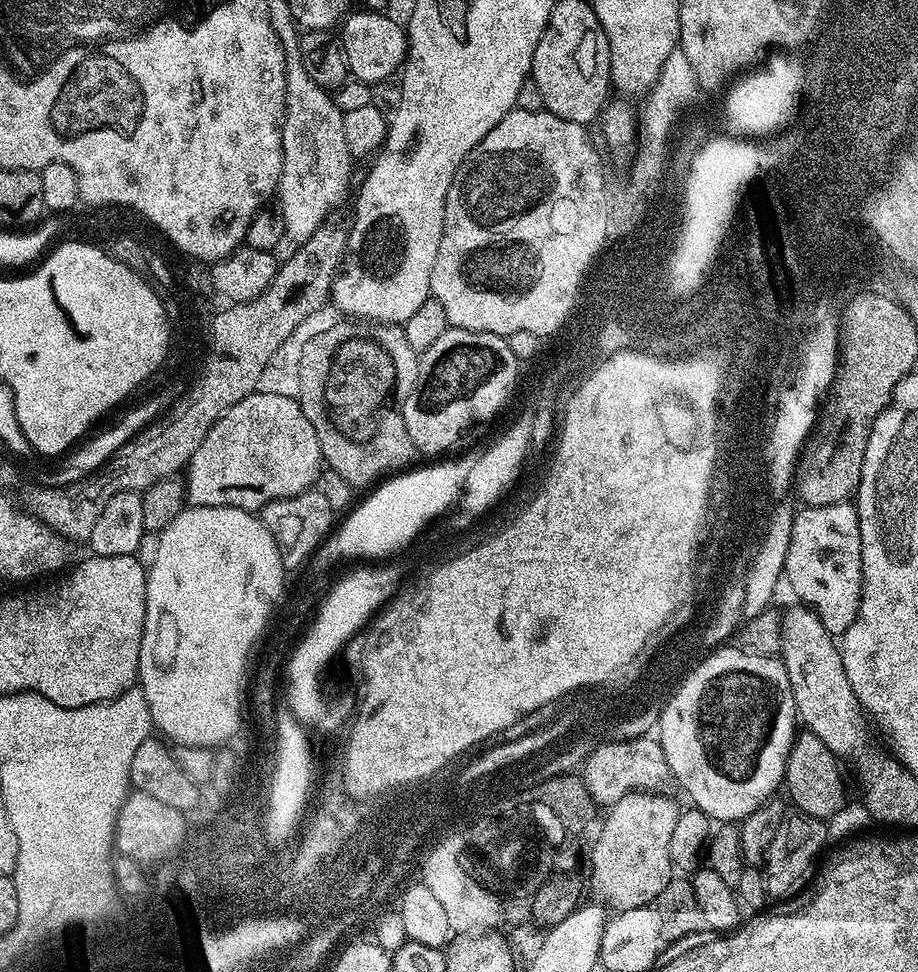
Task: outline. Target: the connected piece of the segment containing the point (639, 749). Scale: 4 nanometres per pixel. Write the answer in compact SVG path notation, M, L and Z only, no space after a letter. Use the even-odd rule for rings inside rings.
M642 735L634 740L599 743L588 755L582 765L582 777L597 806L614 805L631 792L659 793L663 789L660 787L669 783L668 763L659 739L650 739Z

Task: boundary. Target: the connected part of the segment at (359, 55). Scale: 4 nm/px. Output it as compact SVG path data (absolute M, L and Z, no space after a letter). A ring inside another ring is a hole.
M352 10L338 28L340 47L349 73L357 81L375 85L375 80L388 80L403 69L408 59L408 34L403 23L388 17L384 10Z

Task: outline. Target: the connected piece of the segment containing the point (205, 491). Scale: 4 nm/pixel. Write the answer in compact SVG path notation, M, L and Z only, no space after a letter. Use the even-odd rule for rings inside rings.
M257 390L250 393L246 398L242 398L242 402L234 402L234 406L230 406L225 410L216 419L214 426L210 426L206 438L202 438L202 446L198 446L198 450L194 450L194 454L188 459L186 469L186 477L188 476L188 480L186 479L186 500L189 505L197 508L240 508L244 512L255 514L260 509L264 509L271 500L290 498L294 494L302 494L309 491L317 483L321 471L322 457L320 447L318 446L318 434L314 434L314 426L310 426L310 418L306 418L306 414L300 409L299 399L295 395L283 396L280 392Z

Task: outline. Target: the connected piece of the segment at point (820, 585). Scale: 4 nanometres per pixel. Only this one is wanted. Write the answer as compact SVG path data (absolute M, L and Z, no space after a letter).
M845 502L830 506L804 506L795 513L793 529L790 530L789 552L786 554L783 575L786 582L792 587L801 605L807 606L816 612L826 626L826 630L839 638L854 622L858 614L858 606L862 598L862 534L858 530L858 514L855 503Z

